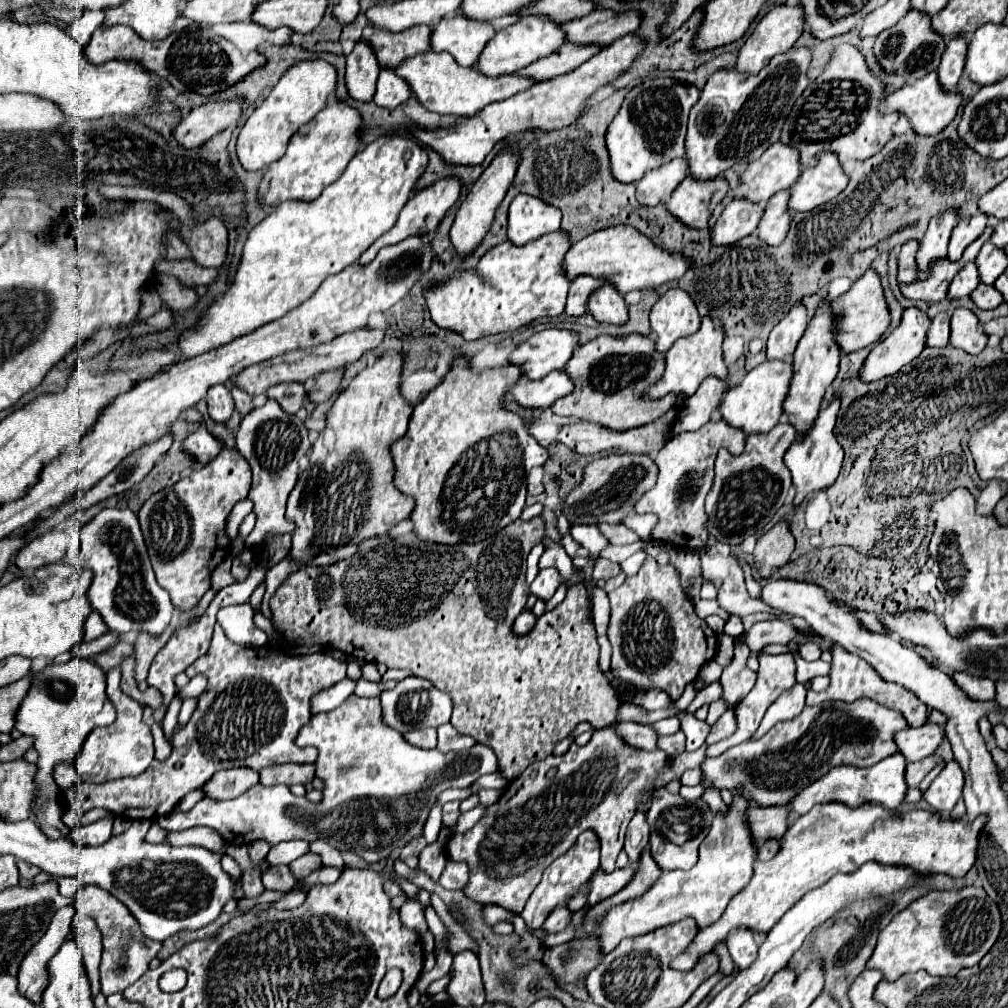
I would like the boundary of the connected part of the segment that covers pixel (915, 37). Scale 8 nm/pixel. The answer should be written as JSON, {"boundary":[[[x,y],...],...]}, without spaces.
{"boundary":[[[910,11],[904,19],[900,19],[894,27],[890,27],[888,31],[882,31],[874,43],[874,53],[880,61],[880,65],[884,67],[884,71],[896,71],[900,75],[908,77],[908,83],[918,81],[920,77],[924,77],[930,71],[936,71],[942,59],[942,53],[946,51],[946,43],[948,39],[944,39],[944,35],[936,35],[936,31],[932,31],[932,19],[928,15],[924,15],[922,11]]]}

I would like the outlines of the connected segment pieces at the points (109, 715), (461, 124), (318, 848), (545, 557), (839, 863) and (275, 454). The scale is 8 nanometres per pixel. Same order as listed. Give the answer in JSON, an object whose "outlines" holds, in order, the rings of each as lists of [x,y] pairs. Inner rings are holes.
{"outlines":[[[[74,657],[72,661],[62,663],[62,665],[52,663],[34,677],[28,695],[24,697],[20,705],[16,729],[22,731],[24,735],[36,737],[34,749],[40,753],[40,759],[36,763],[38,765],[36,783],[38,783],[38,793],[48,795],[48,803],[44,803],[44,809],[38,815],[34,813],[34,819],[40,823],[42,831],[50,839],[68,837],[68,831],[70,831],[60,821],[62,811],[56,801],[58,787],[52,779],[54,765],[58,761],[74,761],[86,735],[94,727],[112,725],[114,719],[116,719],[116,709],[112,707],[112,701],[106,695],[106,673],[94,659]]],[[[636,33],[624,35],[616,39],[614,43],[606,45],[598,55],[582,63],[578,69],[558,75],[556,79],[548,79],[544,83],[536,83],[532,89],[516,93],[504,101],[496,101],[482,109],[474,117],[464,117],[458,121],[456,127],[452,129],[436,129],[436,131],[426,131],[426,129],[412,129],[412,133],[428,147],[436,149],[448,163],[460,163],[460,165],[478,165],[484,161],[488,151],[494,147],[496,141],[518,133],[522,129],[544,129],[552,131],[556,127],[572,125],[578,115],[584,113],[588,99],[604,85],[616,81],[622,73],[626,73],[632,63],[640,57],[644,51],[646,43],[640,39]]],[[[316,839],[309,843],[309,849],[321,857],[323,866],[334,867],[339,870],[344,869],[344,861],[340,852],[328,845],[326,841]]],[[[546,537],[546,539],[544,539],[544,545],[546,545],[546,551],[544,551],[540,557],[538,564],[540,569],[558,567],[560,573],[562,573],[562,577],[570,579],[570,577],[574,577],[574,575],[582,575],[582,583],[586,583],[584,571],[582,571],[582,569],[576,569],[576,567],[572,565],[572,559],[566,555],[566,551],[564,551],[564,547],[562,547],[560,543],[554,543],[552,539]]],[[[818,803],[816,807],[812,807],[812,811],[808,811],[806,815],[798,817],[790,829],[784,835],[782,847],[778,851],[778,855],[768,861],[768,863],[760,863],[756,861],[754,865],[754,875],[750,879],[750,883],[730,899],[724,915],[710,927],[700,929],[698,935],[694,937],[692,945],[688,947],[688,951],[684,951],[682,955],[678,955],[672,961],[674,969],[680,971],[688,971],[694,967],[694,963],[698,961],[700,955],[710,953],[712,947],[718,941],[724,941],[728,931],[734,927],[748,927],[752,931],[764,931],[768,933],[778,921],[780,917],[810,889],[824,885],[830,877],[834,877],[836,873],[852,873],[856,871],[862,863],[866,861],[880,861],[880,863],[890,863],[890,865],[908,865],[918,873],[948,873],[952,877],[964,877],[968,873],[968,869],[974,865],[976,861],[976,845],[978,845],[978,833],[984,827],[986,817],[980,815],[972,825],[968,825],[966,821],[942,821],[938,813],[932,811],[910,811],[910,813],[894,813],[888,811],[886,807],[880,805],[872,805],[872,803],[864,803],[864,807],[844,807],[842,803]]],[[[268,399],[266,405],[254,407],[240,421],[236,433],[236,449],[244,455],[252,467],[252,487],[248,499],[254,503],[254,513],[258,517],[254,531],[246,537],[246,547],[254,553],[262,551],[266,533],[292,533],[294,525],[286,521],[286,499],[298,477],[298,459],[310,449],[308,429],[302,419],[288,415],[276,401]]]]}

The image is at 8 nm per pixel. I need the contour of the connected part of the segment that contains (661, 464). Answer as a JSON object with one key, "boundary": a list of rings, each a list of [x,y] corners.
{"boundary":[[[724,419],[710,421],[700,431],[684,431],[684,435],[672,437],[660,453],[656,455],[656,465],[660,469],[658,481],[652,491],[648,491],[638,503],[636,513],[654,513],[658,515],[658,525],[652,531],[652,537],[662,543],[672,543],[674,547],[690,547],[702,549],[708,539],[708,531],[704,531],[706,511],[704,501],[708,491],[712,489],[714,479],[714,461],[720,447],[726,447],[732,455],[740,455],[744,451],[746,435],[744,431],[736,431],[736,427],[728,427]]]}

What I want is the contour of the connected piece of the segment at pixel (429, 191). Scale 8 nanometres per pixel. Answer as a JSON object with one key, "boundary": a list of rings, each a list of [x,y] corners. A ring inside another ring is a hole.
{"boundary":[[[442,177],[442,179],[438,179],[436,183],[432,183],[430,187],[412,193],[410,203],[404,205],[404,209],[400,211],[400,217],[398,217],[396,225],[394,225],[390,231],[386,231],[380,239],[376,239],[376,243],[372,243],[372,247],[368,247],[368,251],[364,251],[358,261],[360,261],[362,265],[364,265],[364,263],[370,263],[370,259],[374,259],[376,253],[378,253],[382,247],[386,247],[386,245],[396,245],[396,243],[400,243],[402,239],[410,237],[410,235],[416,235],[416,233],[428,235],[428,233],[442,221],[442,217],[450,211],[450,207],[460,199],[462,189],[464,189],[464,183],[462,183],[458,177]]]}

